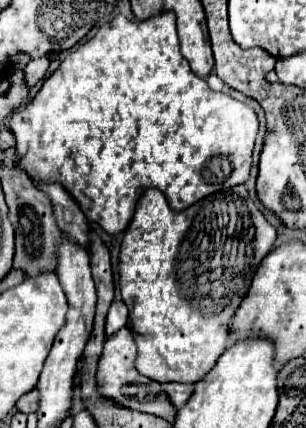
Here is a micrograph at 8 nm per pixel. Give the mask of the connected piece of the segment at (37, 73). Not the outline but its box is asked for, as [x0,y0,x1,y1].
[24,58,48,88]

